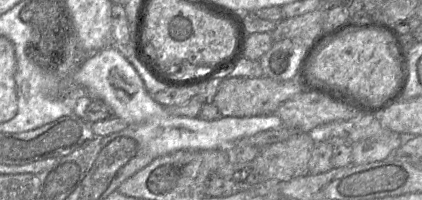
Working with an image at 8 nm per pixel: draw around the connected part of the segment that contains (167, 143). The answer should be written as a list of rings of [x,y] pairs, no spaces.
[[[116,46],[90,54],[74,71],[72,80],[87,92],[91,101],[103,101],[112,109],[114,116],[128,126],[136,127],[141,147],[155,158],[179,150],[223,150],[229,142],[283,126],[282,120],[275,113],[253,117],[221,117],[214,121],[171,116],[148,93],[136,69]]]

